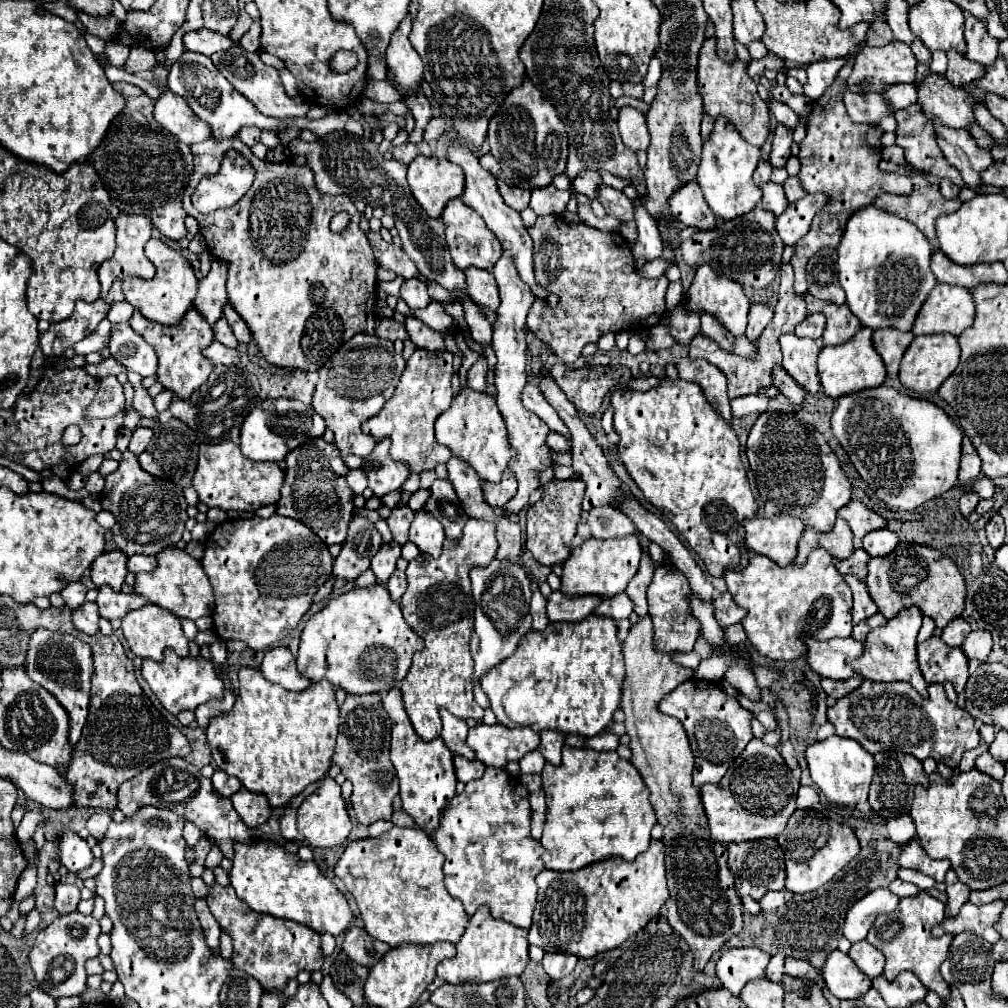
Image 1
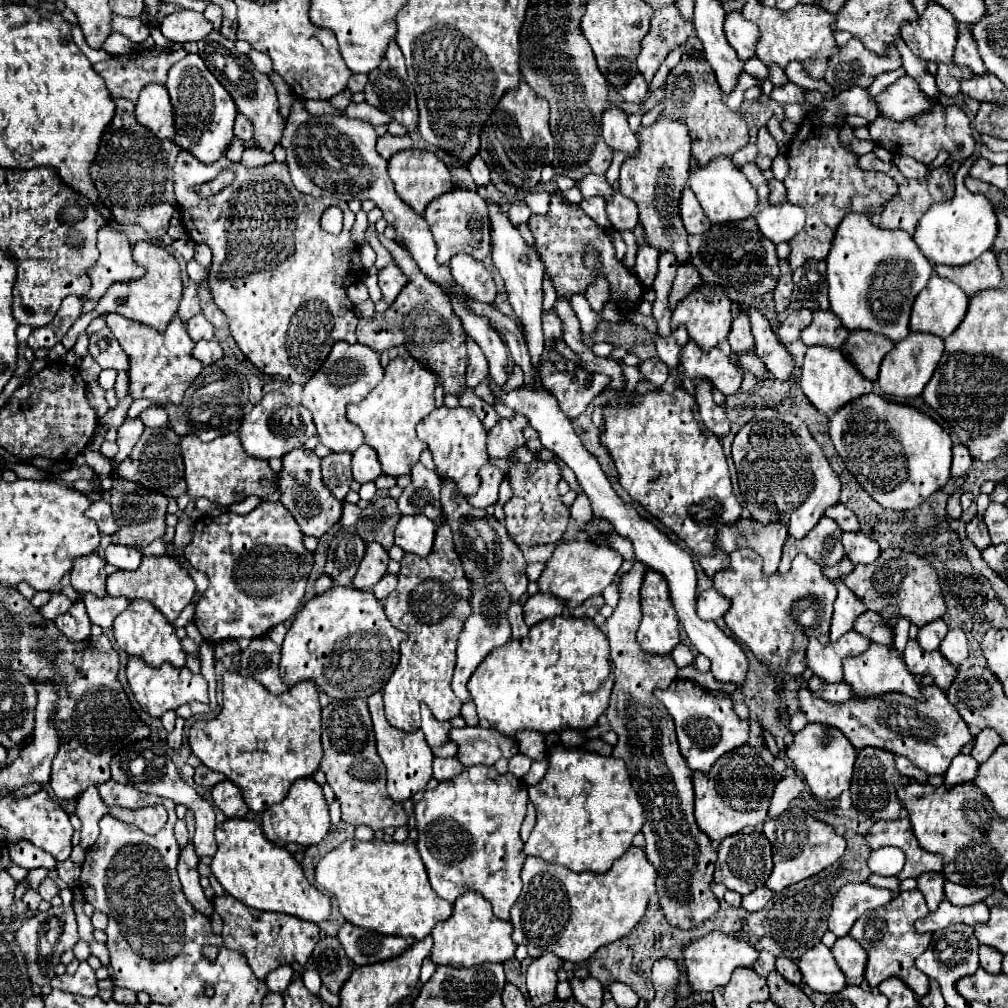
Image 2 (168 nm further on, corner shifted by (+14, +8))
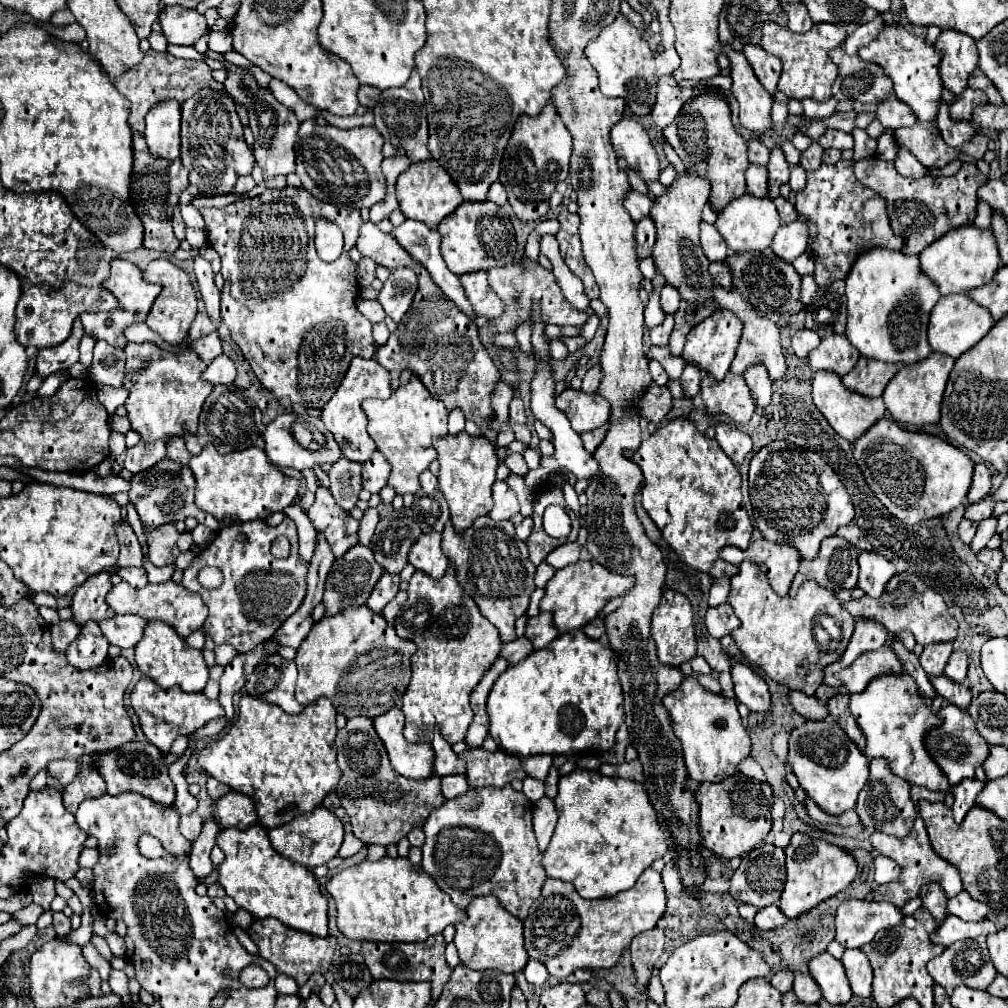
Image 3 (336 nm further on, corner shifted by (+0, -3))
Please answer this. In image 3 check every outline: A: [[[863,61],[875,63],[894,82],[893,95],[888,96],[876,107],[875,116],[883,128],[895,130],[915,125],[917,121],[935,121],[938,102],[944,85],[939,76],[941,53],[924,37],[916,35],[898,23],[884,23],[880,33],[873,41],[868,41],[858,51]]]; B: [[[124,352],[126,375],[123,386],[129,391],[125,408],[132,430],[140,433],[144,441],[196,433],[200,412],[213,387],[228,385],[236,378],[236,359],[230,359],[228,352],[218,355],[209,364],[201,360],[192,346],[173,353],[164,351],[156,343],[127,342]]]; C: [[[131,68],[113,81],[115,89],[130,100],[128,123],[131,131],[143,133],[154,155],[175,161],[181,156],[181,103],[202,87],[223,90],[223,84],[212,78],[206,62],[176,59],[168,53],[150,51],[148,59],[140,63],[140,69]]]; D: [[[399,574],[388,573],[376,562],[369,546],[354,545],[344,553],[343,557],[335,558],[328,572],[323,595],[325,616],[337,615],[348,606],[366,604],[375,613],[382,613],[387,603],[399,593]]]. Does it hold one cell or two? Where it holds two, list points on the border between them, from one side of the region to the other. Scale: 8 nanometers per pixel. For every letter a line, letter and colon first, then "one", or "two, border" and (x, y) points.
A: two, border (893, 95), (905, 102), (919, 120)
B: two, border (207, 364), (201, 376), (214, 385)
C: two, border (180, 104), (174, 99), (161, 100), (155, 103), (145, 114), (143, 132)
D: two, border (384, 570), (375, 582), (365, 603)

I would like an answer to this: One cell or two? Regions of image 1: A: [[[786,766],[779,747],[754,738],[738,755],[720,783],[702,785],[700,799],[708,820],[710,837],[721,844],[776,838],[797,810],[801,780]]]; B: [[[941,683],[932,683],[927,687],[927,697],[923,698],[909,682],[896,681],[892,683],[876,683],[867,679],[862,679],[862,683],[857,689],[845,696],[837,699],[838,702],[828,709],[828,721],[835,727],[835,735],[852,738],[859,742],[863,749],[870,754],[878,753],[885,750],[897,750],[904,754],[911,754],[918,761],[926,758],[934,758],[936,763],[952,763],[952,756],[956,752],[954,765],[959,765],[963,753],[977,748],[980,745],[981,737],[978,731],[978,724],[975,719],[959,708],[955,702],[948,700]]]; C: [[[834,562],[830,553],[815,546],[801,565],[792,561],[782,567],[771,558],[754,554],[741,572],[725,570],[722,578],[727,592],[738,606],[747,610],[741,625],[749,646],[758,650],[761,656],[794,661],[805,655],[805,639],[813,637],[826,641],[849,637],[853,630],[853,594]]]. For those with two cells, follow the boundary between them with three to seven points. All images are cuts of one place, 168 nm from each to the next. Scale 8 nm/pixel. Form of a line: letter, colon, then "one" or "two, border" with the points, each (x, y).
A: one
B: one
C: one

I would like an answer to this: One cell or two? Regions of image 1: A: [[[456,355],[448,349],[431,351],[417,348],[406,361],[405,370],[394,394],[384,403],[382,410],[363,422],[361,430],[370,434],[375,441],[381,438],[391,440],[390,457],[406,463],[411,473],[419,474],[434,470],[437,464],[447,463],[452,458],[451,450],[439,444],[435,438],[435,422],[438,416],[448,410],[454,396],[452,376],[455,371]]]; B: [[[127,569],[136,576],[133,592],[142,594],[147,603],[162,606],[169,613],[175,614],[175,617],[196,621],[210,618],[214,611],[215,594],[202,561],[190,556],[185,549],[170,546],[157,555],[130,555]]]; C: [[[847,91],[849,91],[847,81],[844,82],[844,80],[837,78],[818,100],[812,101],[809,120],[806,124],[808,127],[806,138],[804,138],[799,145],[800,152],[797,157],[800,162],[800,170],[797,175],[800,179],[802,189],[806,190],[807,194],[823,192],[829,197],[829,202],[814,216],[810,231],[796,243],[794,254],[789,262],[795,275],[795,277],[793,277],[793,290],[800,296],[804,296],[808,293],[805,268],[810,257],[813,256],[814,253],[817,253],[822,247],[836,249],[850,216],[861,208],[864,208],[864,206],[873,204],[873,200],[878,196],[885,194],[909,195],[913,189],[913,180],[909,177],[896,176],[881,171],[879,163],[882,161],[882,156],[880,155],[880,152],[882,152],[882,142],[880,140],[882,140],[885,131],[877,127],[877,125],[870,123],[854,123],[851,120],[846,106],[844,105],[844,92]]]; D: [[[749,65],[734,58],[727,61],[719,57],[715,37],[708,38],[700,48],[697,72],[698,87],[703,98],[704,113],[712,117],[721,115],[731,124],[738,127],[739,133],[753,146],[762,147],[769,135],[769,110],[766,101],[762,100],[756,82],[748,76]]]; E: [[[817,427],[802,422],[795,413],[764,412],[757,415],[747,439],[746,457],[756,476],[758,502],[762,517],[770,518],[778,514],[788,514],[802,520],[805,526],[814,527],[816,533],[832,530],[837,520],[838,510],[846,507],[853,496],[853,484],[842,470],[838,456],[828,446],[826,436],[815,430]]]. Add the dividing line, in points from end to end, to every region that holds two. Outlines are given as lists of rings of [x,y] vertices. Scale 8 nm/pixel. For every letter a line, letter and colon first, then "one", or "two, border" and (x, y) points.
A: one
B: two, border (157, 555), (156, 564), (153, 569), (134, 574)
C: one
D: one
E: one

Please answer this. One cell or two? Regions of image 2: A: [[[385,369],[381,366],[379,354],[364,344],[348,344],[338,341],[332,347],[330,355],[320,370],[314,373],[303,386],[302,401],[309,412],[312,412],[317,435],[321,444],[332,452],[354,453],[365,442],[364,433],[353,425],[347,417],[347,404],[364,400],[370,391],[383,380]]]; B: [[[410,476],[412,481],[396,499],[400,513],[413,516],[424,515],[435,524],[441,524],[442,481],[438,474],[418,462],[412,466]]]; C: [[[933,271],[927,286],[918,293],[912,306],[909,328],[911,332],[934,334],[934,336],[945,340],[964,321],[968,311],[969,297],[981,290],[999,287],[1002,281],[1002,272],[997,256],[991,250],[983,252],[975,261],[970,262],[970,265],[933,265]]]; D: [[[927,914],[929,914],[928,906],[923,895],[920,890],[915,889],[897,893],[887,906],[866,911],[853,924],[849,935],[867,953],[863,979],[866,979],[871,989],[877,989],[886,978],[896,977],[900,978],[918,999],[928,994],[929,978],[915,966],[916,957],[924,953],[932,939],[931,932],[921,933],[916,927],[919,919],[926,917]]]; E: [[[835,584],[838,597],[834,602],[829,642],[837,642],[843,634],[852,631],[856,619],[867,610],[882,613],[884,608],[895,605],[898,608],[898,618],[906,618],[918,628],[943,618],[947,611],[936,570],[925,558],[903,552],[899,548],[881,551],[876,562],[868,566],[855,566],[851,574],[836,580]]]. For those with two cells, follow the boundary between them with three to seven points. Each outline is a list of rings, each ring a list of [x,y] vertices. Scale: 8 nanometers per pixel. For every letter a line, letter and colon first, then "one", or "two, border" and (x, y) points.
A: one
B: one
C: two, border (934, 271), (936, 274), (956, 283), (969, 296)
D: one
E: two, border (841, 579), (854, 594), (867, 609)

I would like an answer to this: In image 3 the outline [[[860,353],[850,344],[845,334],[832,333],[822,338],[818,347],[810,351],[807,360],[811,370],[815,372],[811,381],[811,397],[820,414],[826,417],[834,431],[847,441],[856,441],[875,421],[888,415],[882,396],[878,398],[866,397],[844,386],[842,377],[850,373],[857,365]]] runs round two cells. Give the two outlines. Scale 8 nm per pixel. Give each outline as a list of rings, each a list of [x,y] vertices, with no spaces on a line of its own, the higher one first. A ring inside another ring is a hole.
[[[832,333],[822,338],[818,347],[810,351],[807,360],[811,370],[825,370],[844,377],[857,365],[860,353],[850,344],[845,334]]]
[[[825,370],[815,372],[811,381],[811,397],[820,414],[826,417],[834,431],[843,439],[851,442],[856,441],[860,435],[874,425],[875,421],[888,415],[882,396],[878,398],[866,397],[866,395],[848,389],[844,386],[843,379],[838,376],[838,373]]]

